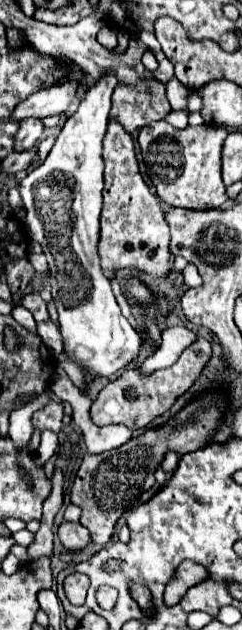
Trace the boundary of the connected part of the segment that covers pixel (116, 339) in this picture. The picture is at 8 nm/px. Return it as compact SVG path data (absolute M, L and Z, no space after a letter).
M103 73L93 81L85 89L79 109L67 119L47 159L19 181L19 193L27 209L25 231L33 241L39 241L47 257L65 349L79 367L99 377L131 365L141 351L141 337L121 315L97 255L103 191L101 143L109 123L115 85L115 73Z

